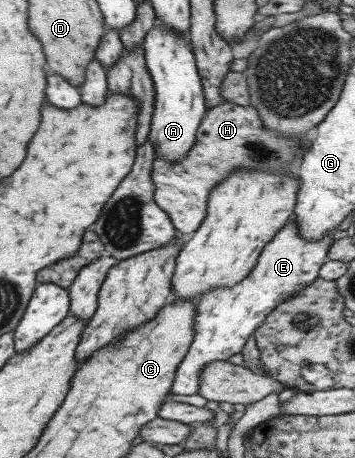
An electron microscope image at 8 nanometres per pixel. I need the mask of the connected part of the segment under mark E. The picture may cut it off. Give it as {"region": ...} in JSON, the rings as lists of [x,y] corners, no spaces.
{"region":[[[292,219],[286,221],[280,231],[262,247],[256,265],[250,273],[232,287],[216,287],[200,295],[196,300],[193,318],[193,337],[187,353],[177,365],[172,386],[172,395],[194,395],[199,389],[202,365],[208,361],[227,361],[231,355],[240,353],[248,337],[271,315],[276,305],[290,297],[296,297],[302,287],[317,278],[318,270],[328,261],[328,248],[339,235],[330,231],[324,239],[312,243],[298,235],[298,227]]]}

